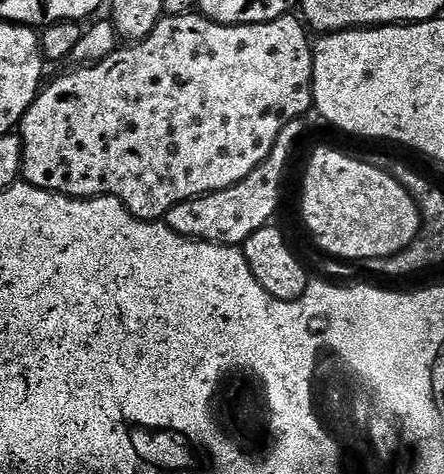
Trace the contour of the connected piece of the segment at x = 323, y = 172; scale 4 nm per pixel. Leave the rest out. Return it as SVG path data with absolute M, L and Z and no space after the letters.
M318 150L311 156L302 178L302 218L315 244L334 258L390 258L408 248L422 227L414 198L391 174L375 166L373 161L361 162L338 150Z

